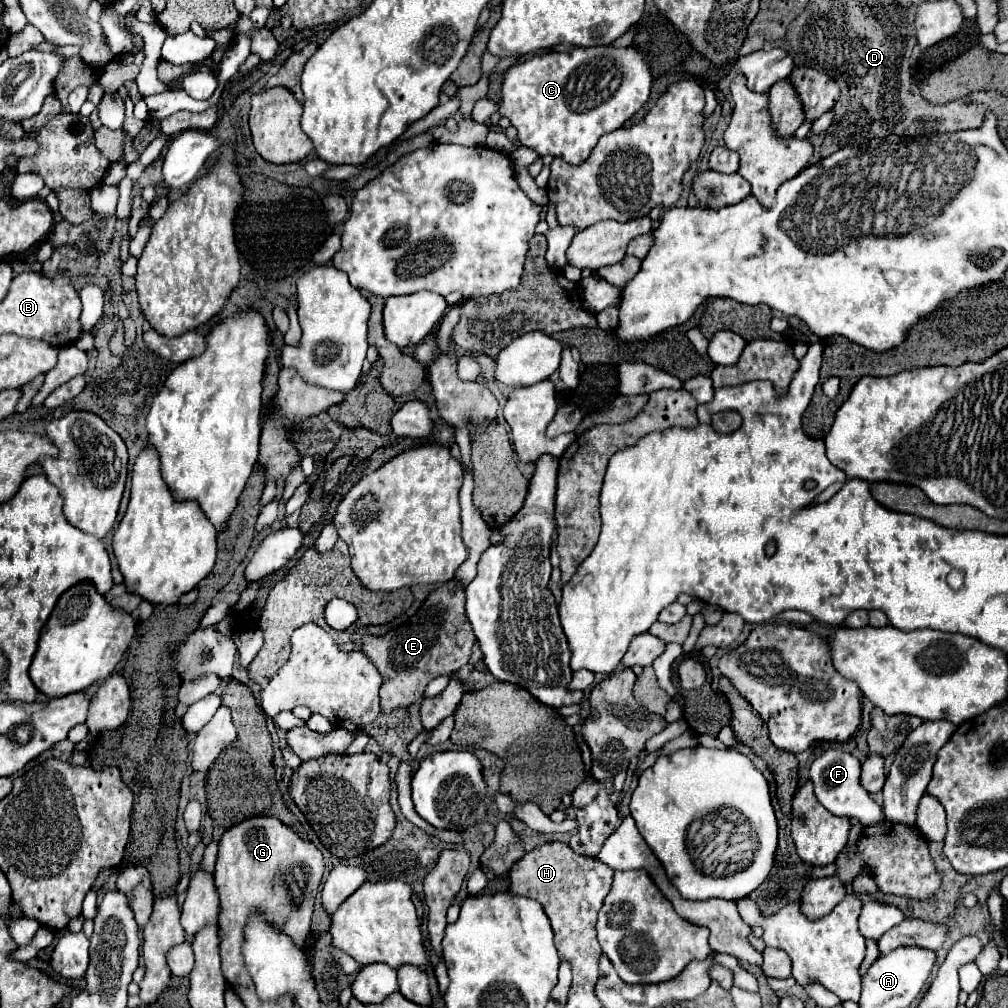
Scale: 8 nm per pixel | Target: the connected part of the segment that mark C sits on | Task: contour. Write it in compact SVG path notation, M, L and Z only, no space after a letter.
M578 46L570 52L538 54L510 66L502 80L502 98L498 104L500 116L508 118L510 124L518 130L518 140L522 142L522 146L532 148L540 156L544 154L558 156L568 164L578 166L590 156L592 148L596 146L602 134L620 128L646 104L650 88L652 88L650 64L640 50L632 46L628 48Z

